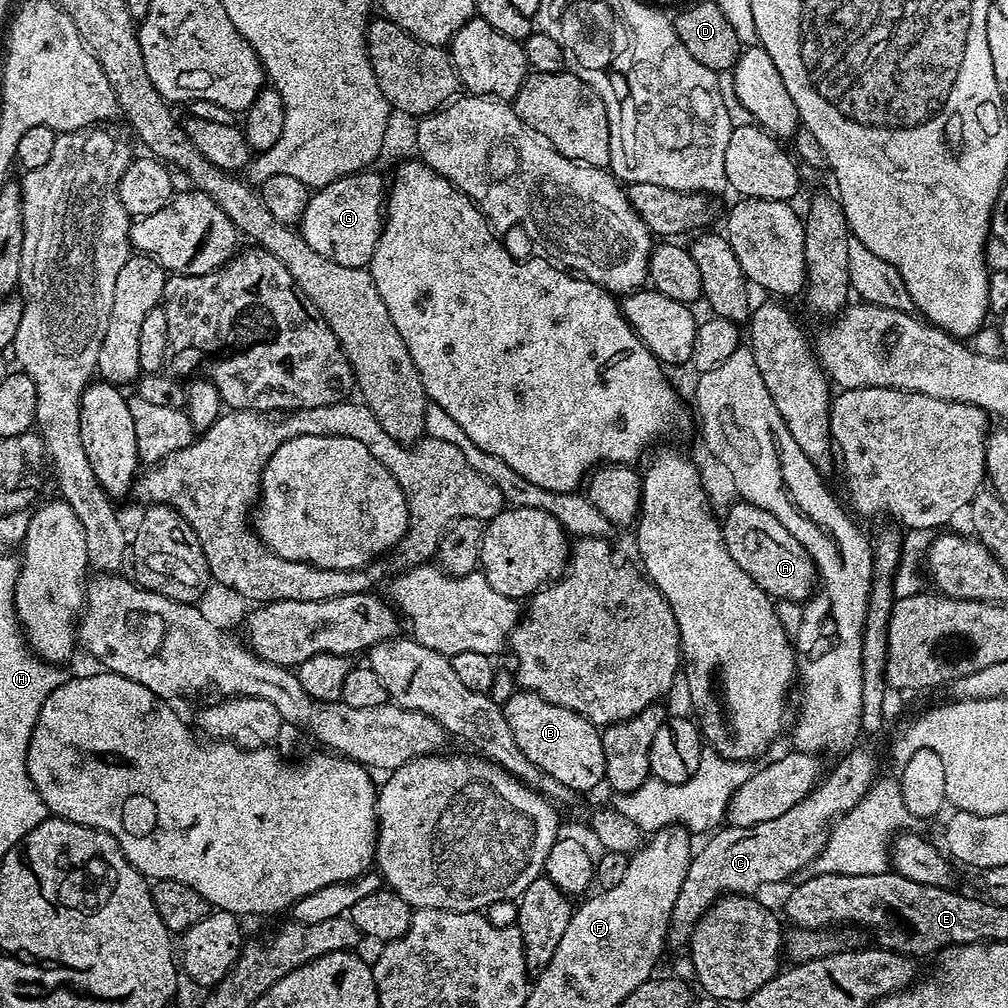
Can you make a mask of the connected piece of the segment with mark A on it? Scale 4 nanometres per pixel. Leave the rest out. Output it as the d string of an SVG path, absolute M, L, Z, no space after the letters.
M736 502L722 516L722 527L724 545L726 550L730 550L730 558L734 558L734 562L738 562L738 566L742 566L750 578L754 578L756 585L767 596L777 601L804 602L813 595L818 584L816 563L802 542L798 542L798 538L794 538L794 534L790 534L790 530L786 530L778 518L774 518L774 514L747 502Z

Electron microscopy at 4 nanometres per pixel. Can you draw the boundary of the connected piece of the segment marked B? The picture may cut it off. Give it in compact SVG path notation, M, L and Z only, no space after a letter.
M516 690L503 705L503 710L518 749L546 774L558 778L576 794L605 783L606 758L602 750L601 729L582 714L555 704L539 692L527 690Z

